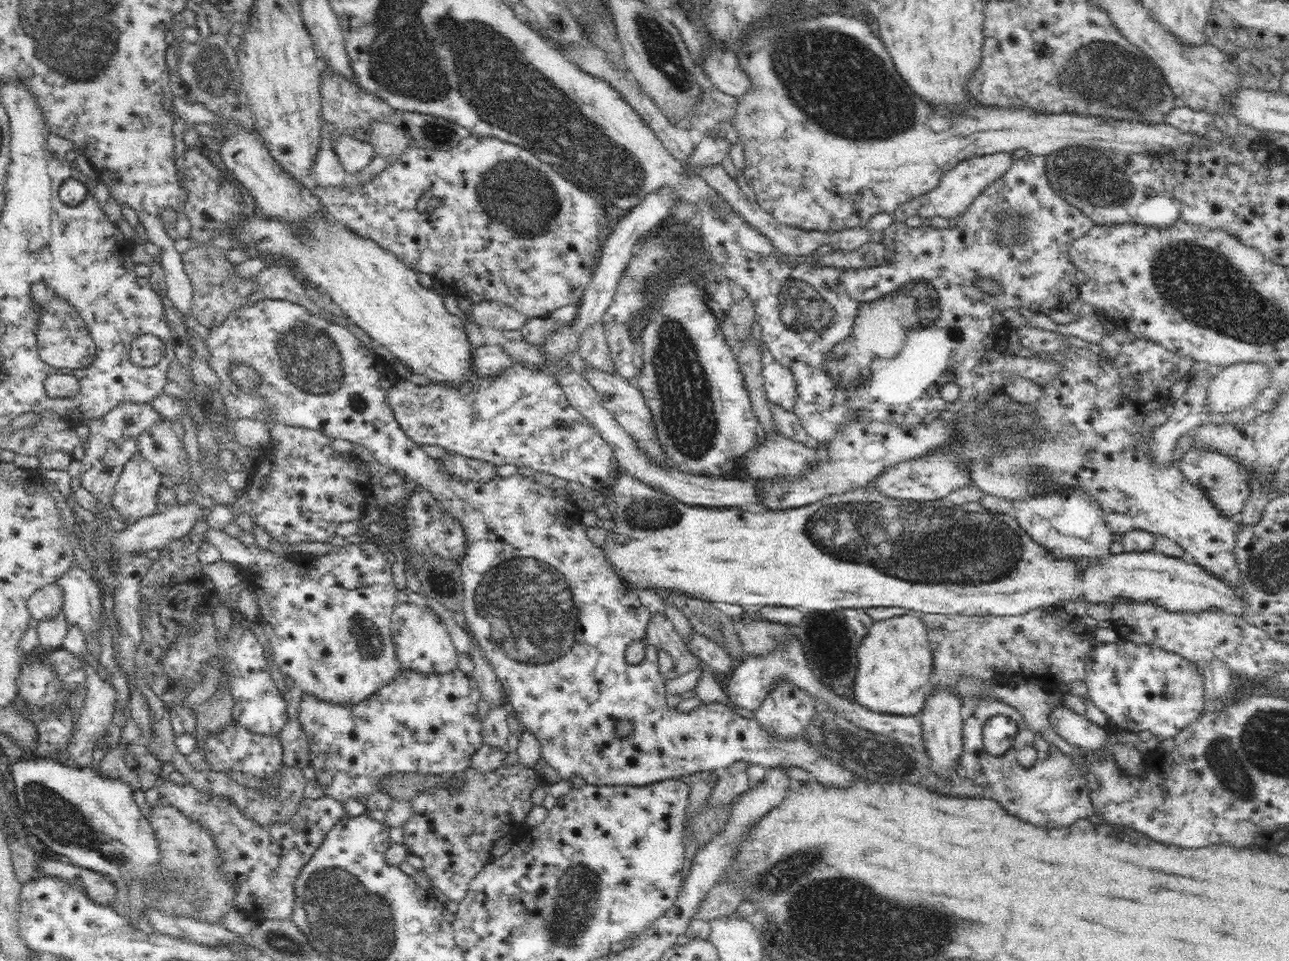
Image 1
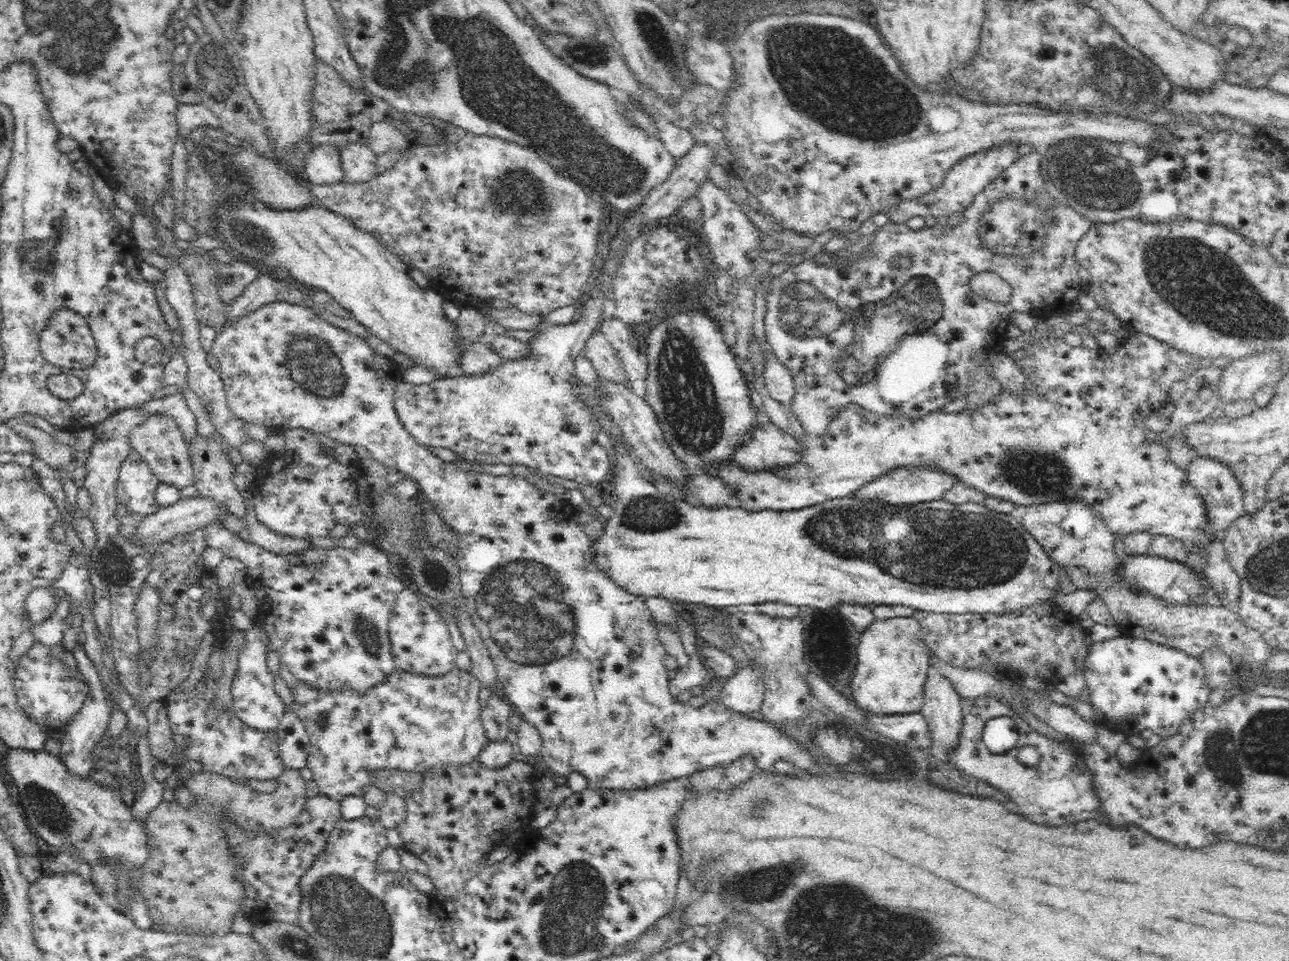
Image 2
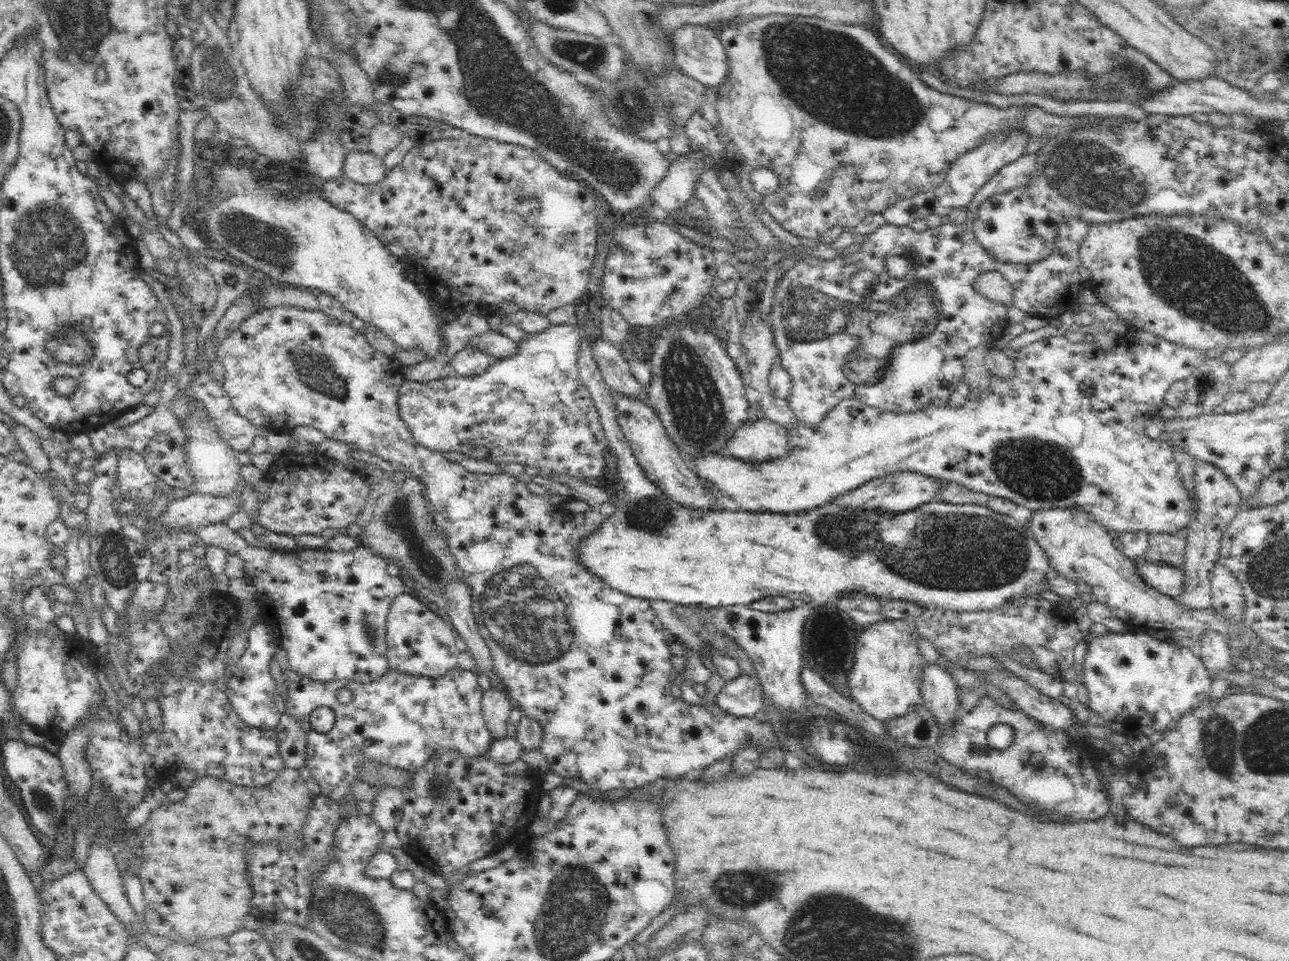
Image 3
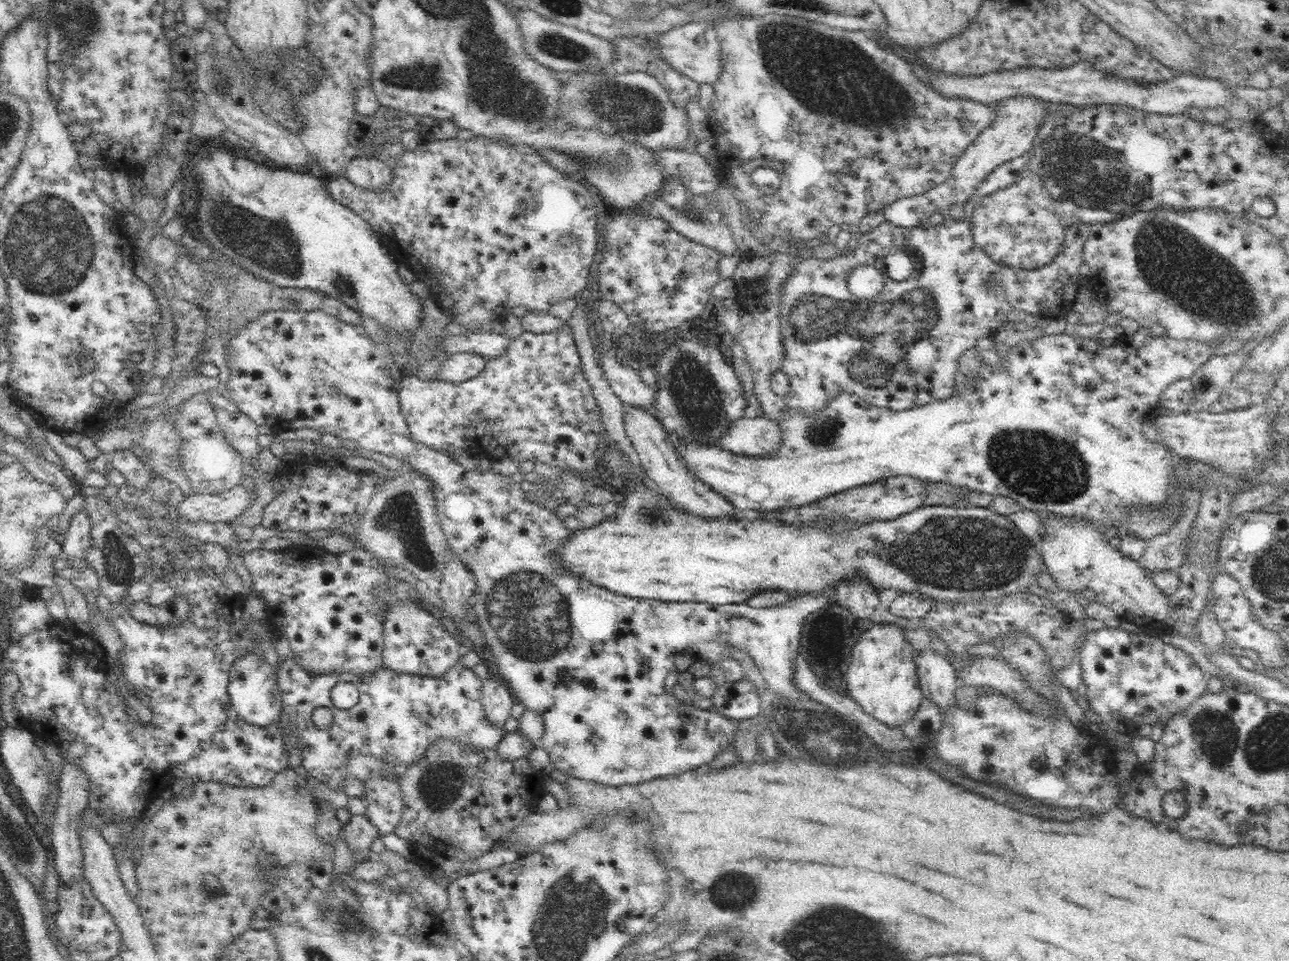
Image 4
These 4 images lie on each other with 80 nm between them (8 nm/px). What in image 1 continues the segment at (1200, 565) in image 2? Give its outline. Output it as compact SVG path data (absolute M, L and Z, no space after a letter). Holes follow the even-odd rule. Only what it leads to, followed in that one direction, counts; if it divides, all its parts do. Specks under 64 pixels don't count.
M1196 447L1186 454L1180 467L1184 476L1200 489L1200 493L1212 503L1222 519L1236 520L1235 516L1241 514L1246 496L1248 496L1246 477L1240 465L1236 465L1236 462L1228 456Z

